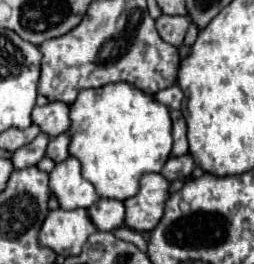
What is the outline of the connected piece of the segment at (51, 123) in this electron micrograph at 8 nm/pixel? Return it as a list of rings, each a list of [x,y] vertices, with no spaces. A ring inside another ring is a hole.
[[[50,101],[42,107],[34,107],[32,121],[50,137],[56,137],[70,129],[70,105],[62,101]]]

